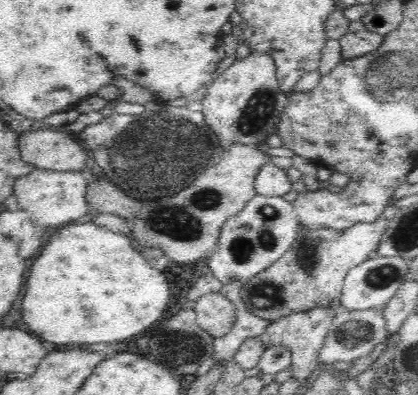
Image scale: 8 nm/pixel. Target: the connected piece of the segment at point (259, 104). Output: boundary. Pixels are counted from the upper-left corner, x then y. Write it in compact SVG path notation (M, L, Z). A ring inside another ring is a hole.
M253 52L233 62L202 92L199 99L203 118L224 151L235 144L259 146L266 143L269 136L276 134L275 128L289 102L288 94L277 82L274 58L264 52Z

